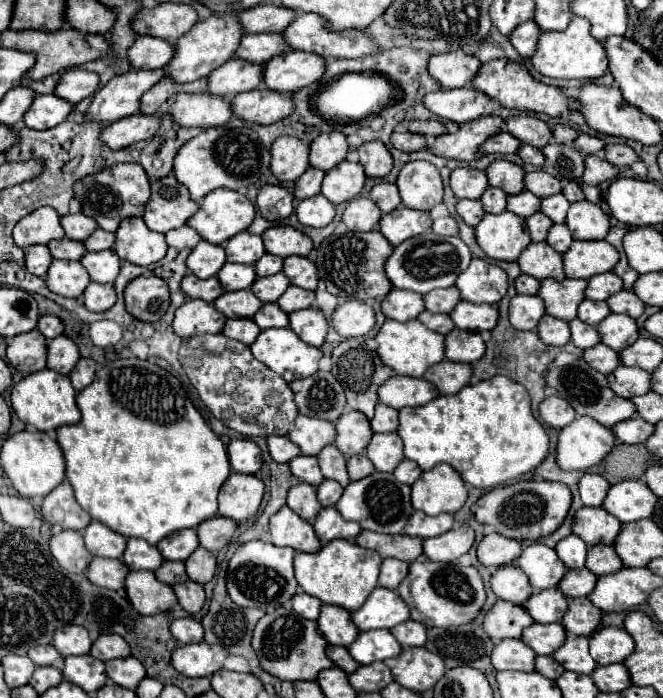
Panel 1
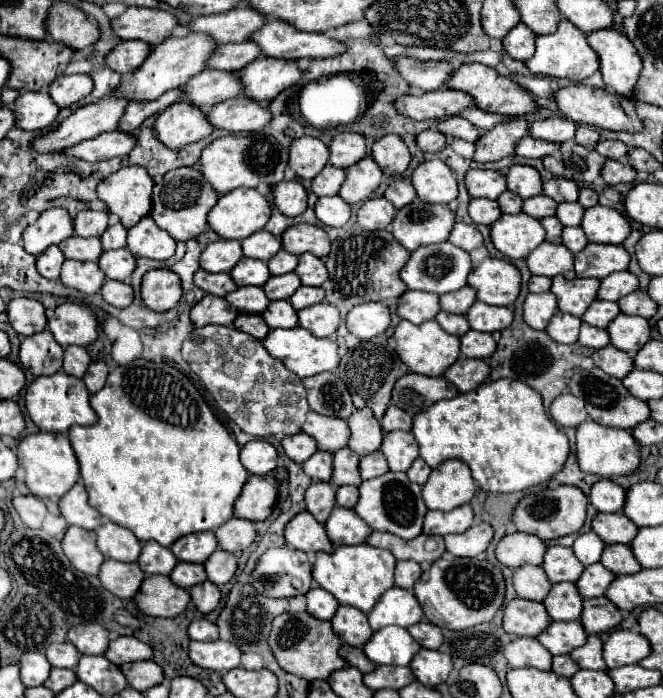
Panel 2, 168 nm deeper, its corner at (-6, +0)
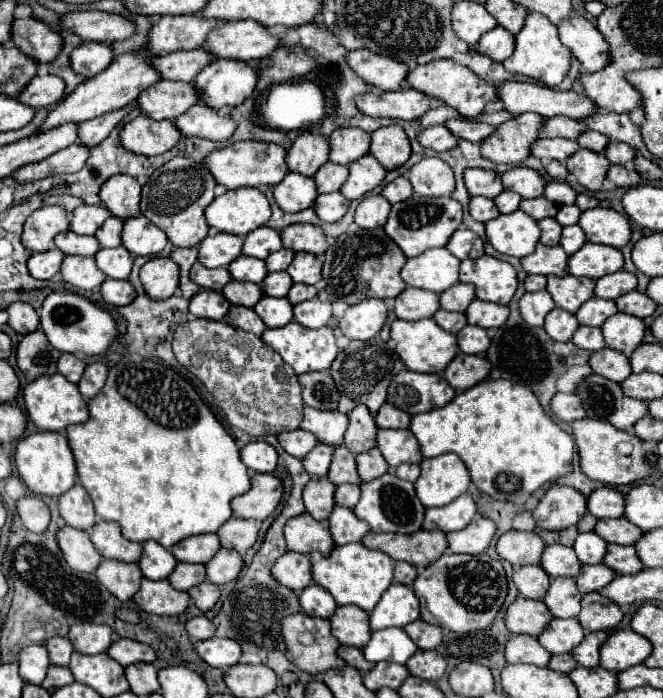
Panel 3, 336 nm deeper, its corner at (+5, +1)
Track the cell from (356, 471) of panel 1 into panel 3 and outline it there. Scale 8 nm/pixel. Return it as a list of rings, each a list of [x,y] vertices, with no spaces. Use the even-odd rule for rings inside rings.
[[[376,447],[356,455],[356,463],[358,463],[358,473],[362,481],[374,481],[376,477],[382,477],[384,473],[390,471],[388,463],[384,461],[382,453]]]

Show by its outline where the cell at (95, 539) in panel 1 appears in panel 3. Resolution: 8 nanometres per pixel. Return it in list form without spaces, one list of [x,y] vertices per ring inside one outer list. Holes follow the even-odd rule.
[[[112,521],[96,523],[90,531],[90,539],[94,547],[100,551],[100,555],[106,559],[138,561],[142,557],[142,543],[134,543],[122,537],[118,523]]]

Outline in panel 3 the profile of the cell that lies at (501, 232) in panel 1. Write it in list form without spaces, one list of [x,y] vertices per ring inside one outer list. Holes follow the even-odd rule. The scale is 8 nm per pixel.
[[[518,209],[488,221],[486,237],[498,253],[522,259],[530,255],[540,241],[540,227],[530,215]]]

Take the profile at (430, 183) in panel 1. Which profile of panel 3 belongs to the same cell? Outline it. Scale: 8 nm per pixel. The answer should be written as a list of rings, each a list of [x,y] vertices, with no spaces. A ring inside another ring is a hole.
[[[426,157],[410,169],[410,183],[422,197],[442,197],[454,191],[454,173],[444,161]]]

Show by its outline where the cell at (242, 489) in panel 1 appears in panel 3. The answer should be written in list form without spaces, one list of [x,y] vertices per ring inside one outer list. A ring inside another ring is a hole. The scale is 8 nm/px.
[[[256,473],[252,477],[252,489],[232,501],[234,517],[264,521],[282,501],[284,487],[280,479],[270,473]]]

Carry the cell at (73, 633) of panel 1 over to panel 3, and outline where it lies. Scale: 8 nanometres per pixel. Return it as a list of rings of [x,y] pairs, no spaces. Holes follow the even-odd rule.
[[[80,623],[80,625],[70,627],[68,639],[72,641],[78,653],[86,653],[86,655],[106,653],[114,641],[114,629],[110,625]]]

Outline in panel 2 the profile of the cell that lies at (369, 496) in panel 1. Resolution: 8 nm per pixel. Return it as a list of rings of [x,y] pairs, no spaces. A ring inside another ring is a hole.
[[[387,472],[383,476],[361,482],[359,502],[355,504],[353,510],[373,530],[391,532],[391,534],[395,534],[399,538],[405,538],[405,540],[411,540],[411,538],[421,534],[423,516],[427,512],[427,508],[423,504],[423,498],[421,498],[421,486],[411,482],[405,472]]]

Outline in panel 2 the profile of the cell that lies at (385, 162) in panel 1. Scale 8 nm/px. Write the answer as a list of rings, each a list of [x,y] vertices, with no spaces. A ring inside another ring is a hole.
[[[387,134],[373,142],[371,158],[379,164],[383,174],[395,176],[395,174],[405,172],[405,168],[409,166],[411,154],[409,154],[405,142],[397,134]]]

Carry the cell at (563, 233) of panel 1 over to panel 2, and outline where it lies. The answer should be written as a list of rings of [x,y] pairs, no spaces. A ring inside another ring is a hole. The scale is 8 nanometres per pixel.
[[[577,226],[577,228],[563,228],[563,244],[573,252],[581,252],[587,244],[587,238],[583,234],[583,230]]]

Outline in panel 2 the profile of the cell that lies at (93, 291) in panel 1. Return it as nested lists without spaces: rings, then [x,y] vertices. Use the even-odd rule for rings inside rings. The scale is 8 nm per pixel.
[[[105,280],[105,284],[101,286],[101,296],[107,304],[117,306],[117,308],[125,308],[131,304],[133,300],[133,290],[127,282],[117,282],[117,280]]]

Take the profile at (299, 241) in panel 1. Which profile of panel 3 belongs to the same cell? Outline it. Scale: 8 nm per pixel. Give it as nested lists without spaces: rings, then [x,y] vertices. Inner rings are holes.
[[[308,223],[288,225],[280,235],[282,235],[284,247],[288,247],[288,249],[292,249],[296,253],[306,251],[306,253],[322,255],[328,249],[324,231],[318,225],[308,225]]]

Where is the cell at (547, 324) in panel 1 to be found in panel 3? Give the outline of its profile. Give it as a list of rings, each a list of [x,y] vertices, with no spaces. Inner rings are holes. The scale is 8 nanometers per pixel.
[[[552,309],[544,321],[544,329],[554,341],[570,341],[578,327],[578,319],[564,309]]]

